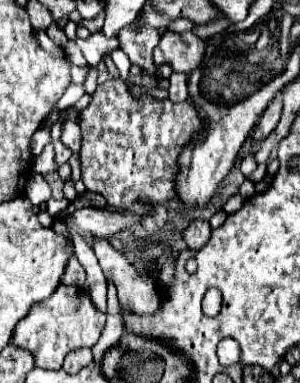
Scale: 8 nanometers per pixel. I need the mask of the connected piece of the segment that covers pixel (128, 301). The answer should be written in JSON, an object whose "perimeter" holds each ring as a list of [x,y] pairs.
{"perimeter":[[[95,238],[93,244],[99,266],[103,268],[107,280],[117,286],[119,304],[125,312],[131,314],[153,314],[159,310],[161,294],[153,276],[139,274],[127,260],[121,256],[107,238]]]}

